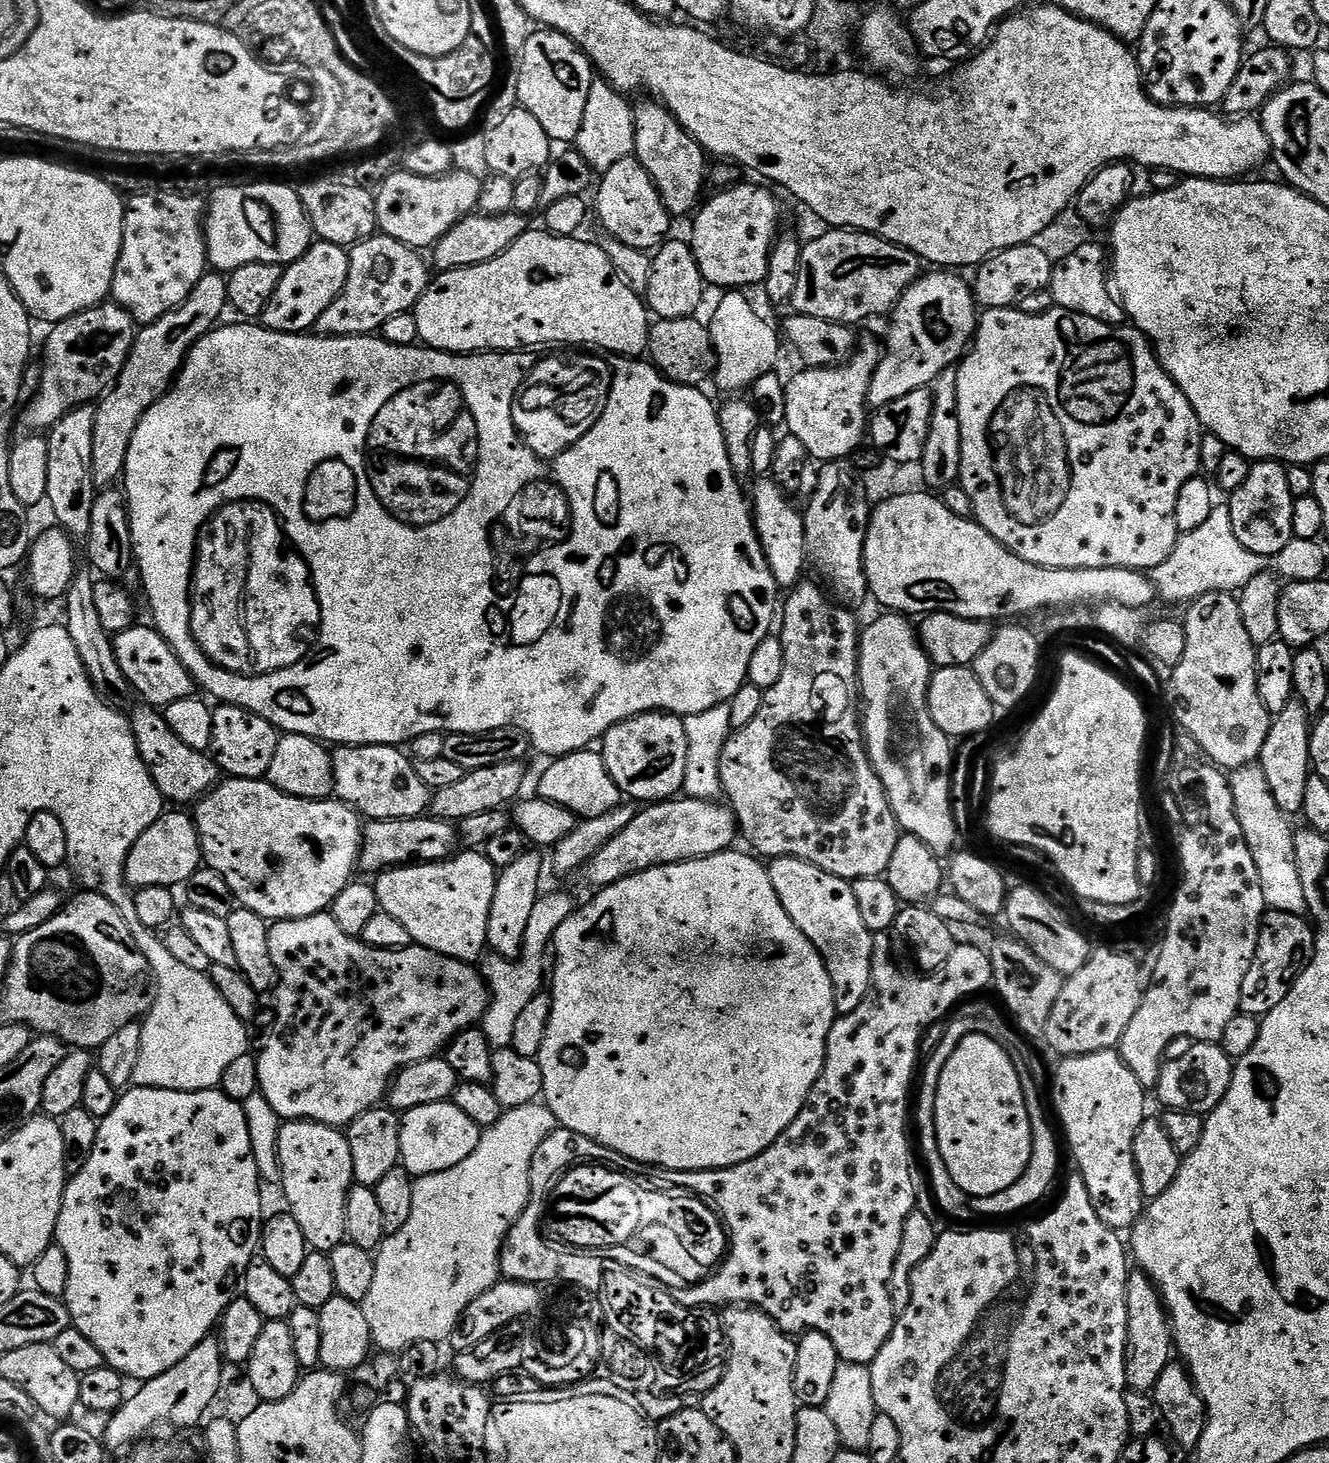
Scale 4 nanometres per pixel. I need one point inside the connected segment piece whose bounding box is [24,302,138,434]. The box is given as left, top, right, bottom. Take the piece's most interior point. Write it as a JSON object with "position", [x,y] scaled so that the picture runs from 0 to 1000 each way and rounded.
{"position":[63,242]}

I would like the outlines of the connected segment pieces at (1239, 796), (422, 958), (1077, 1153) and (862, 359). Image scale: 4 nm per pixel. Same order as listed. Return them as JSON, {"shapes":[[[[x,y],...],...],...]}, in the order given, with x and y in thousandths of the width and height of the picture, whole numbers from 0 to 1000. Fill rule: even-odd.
{"shapes":[[[[947,524],[932,525],[926,528],[926,535],[932,562],[935,562],[935,570],[938,570],[938,578],[941,578],[944,592],[947,592],[952,619],[959,623],[980,624],[981,612],[975,594],[974,569],[969,567],[970,558],[963,554],[959,543],[956,543],[956,537],[953,537],[953,529],[950,529]]],[[[240,623],[223,629],[209,629],[202,634],[203,655],[206,658],[206,663],[209,672],[206,675],[208,681],[208,705],[202,708],[199,717],[193,722],[194,729],[194,746],[198,752],[203,753],[206,761],[211,766],[236,766],[240,768],[248,768],[249,771],[258,772],[266,767],[275,759],[284,757],[291,750],[292,744],[296,736],[305,729],[312,726],[323,725],[324,722],[331,722],[339,714],[345,705],[359,702],[363,698],[369,686],[369,677],[365,670],[354,658],[342,656],[325,651],[322,648],[308,647],[301,648],[299,651],[284,649],[274,645],[273,643],[257,638],[254,630],[247,623]]],[[[840,718],[801,722],[797,727],[792,735],[790,755],[796,768],[798,765],[803,787],[804,785],[810,792],[809,800],[817,808],[823,830],[826,830],[832,838],[851,841],[862,825],[856,797],[853,794],[853,778],[856,770],[862,765],[862,744],[853,737],[850,729],[847,729]]],[[[653,230],[651,232],[648,232],[646,235],[646,240],[642,243],[640,246],[637,246],[636,249],[631,249],[628,252],[609,252],[606,251],[605,254],[602,254],[595,260],[594,259],[591,262],[591,272],[591,272],[591,283],[589,289],[591,290],[592,295],[597,299],[600,299],[600,301],[603,302],[603,305],[606,306],[607,311],[610,312],[612,315],[621,316],[626,314],[634,314],[640,312],[640,309],[646,305],[647,303],[651,303],[652,296],[655,293],[655,280],[653,278],[653,267],[655,267],[656,257],[658,256],[659,252],[661,250],[664,245],[664,235],[661,232],[659,233],[658,230]]]]}

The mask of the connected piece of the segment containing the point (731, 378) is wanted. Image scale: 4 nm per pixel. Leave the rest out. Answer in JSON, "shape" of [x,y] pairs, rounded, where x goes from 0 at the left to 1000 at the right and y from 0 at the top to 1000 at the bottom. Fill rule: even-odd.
{"shape":[[[549,198],[544,200],[535,217],[533,217],[533,228],[538,238],[539,253],[537,262],[545,269],[555,269],[565,266],[572,258],[585,252],[588,231],[586,226],[570,215],[559,199]]]}

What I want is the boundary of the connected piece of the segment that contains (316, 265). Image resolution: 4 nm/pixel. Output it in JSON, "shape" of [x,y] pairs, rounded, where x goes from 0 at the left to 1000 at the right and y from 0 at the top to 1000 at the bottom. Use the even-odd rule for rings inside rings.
{"shape":[[[239,163],[221,180],[216,181],[212,187],[212,193],[209,193],[209,198],[203,206],[200,206],[200,212],[197,217],[198,224],[207,227],[231,228],[237,225],[239,217],[245,212],[248,212],[248,206],[257,201],[257,195],[260,195],[260,187],[263,187],[263,170],[254,168],[251,165]]]}

